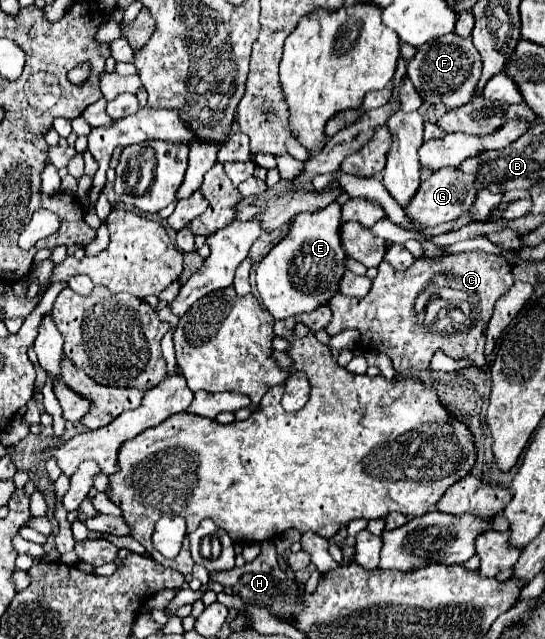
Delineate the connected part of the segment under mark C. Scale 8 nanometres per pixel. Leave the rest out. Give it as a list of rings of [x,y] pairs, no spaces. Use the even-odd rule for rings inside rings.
[[[469,251],[451,257],[437,259],[417,259],[407,271],[395,271],[387,261],[379,265],[379,273],[373,279],[373,287],[365,297],[347,297],[337,293],[329,301],[332,311],[331,323],[325,327],[330,336],[344,329],[357,329],[361,333],[361,345],[365,351],[381,351],[391,361],[397,373],[407,375],[411,371],[427,369],[435,351],[443,351],[451,359],[471,359],[475,367],[485,365],[485,329],[493,313],[497,299],[513,285],[511,265],[499,255],[489,255],[485,251]]]

